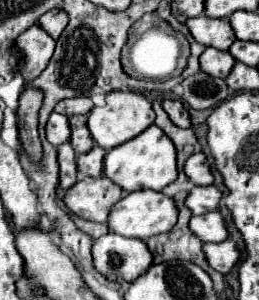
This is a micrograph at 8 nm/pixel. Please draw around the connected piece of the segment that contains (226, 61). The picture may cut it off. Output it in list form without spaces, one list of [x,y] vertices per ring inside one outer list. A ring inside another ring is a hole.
[[[206,48],[204,54],[200,56],[200,68],[202,72],[210,74],[210,76],[220,76],[226,78],[230,74],[230,70],[234,68],[234,56],[230,52],[222,52],[222,50],[214,50],[214,48]]]

